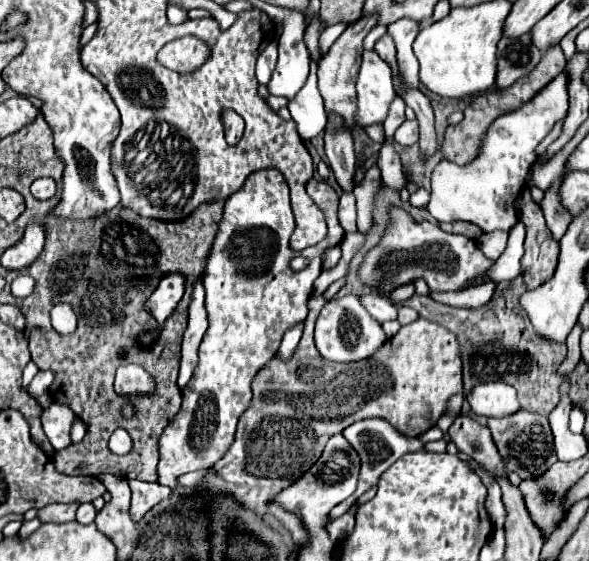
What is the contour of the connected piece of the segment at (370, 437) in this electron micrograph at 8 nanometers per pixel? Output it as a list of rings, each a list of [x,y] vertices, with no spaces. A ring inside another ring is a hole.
[[[367,418],[361,422],[355,422],[351,426],[347,426],[343,430],[343,436],[347,438],[347,442],[357,450],[359,458],[361,458],[361,476],[359,476],[359,486],[355,490],[355,494],[351,498],[359,498],[365,490],[369,490],[373,484],[377,484],[379,476],[403,454],[407,452],[417,452],[423,448],[423,442],[419,438],[409,438],[399,434],[385,418]]]

